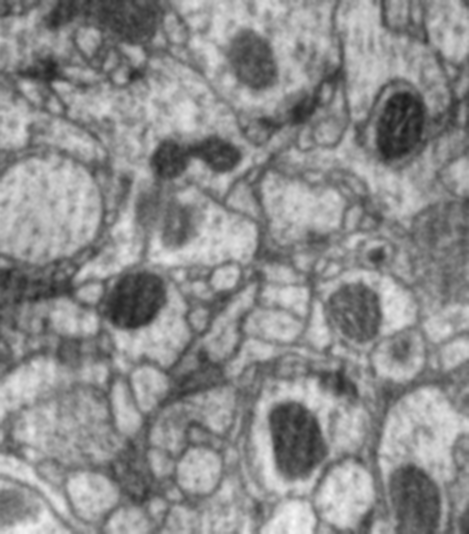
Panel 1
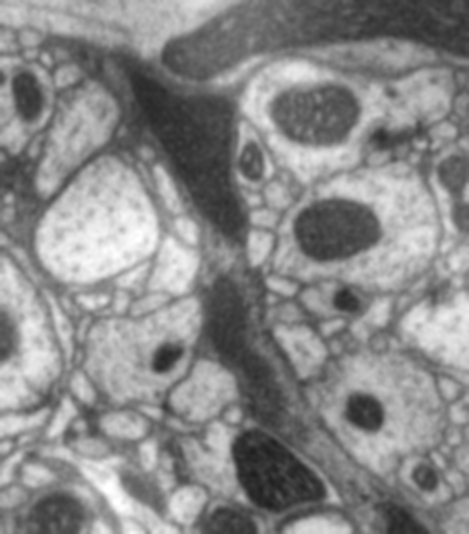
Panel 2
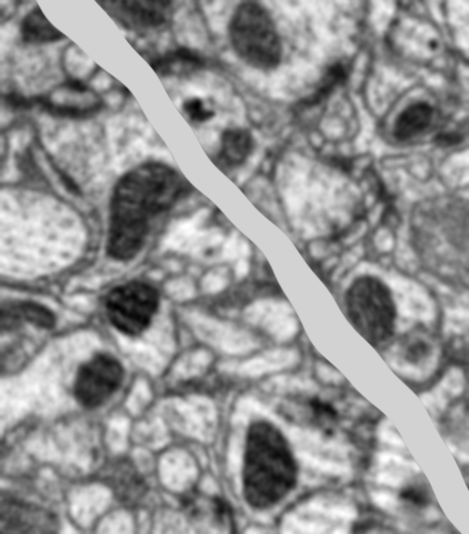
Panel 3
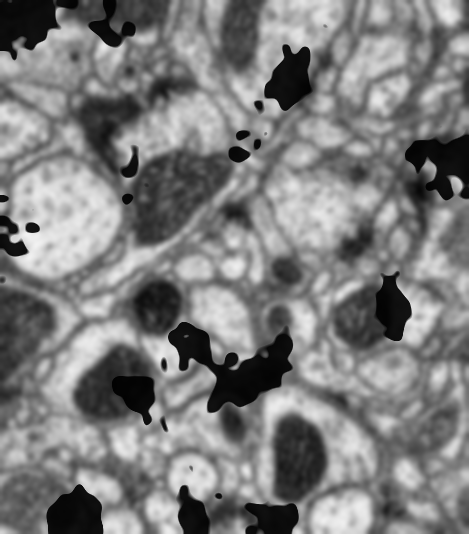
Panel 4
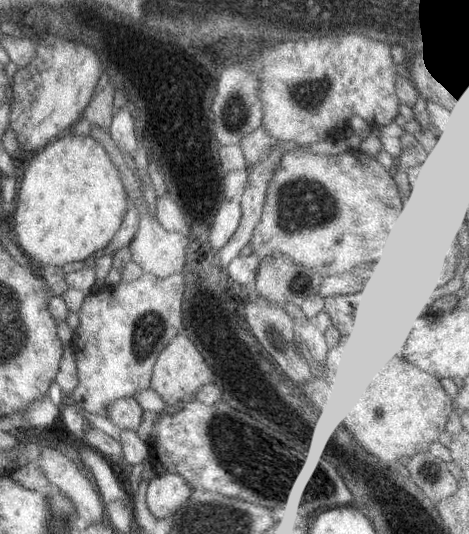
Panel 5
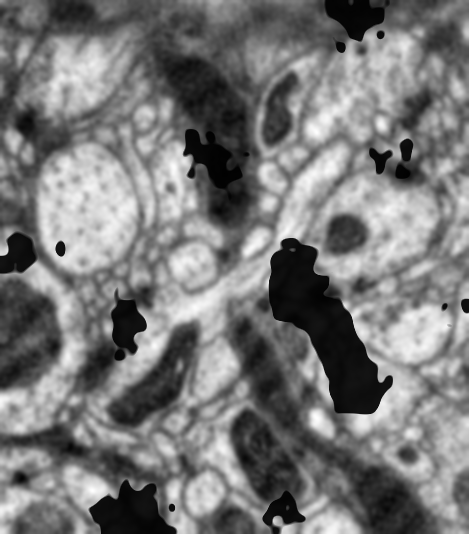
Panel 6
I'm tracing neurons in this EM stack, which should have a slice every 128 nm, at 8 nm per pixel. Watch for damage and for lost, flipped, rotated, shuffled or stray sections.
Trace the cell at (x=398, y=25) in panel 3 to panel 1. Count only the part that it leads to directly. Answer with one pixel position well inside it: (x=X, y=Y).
(x=396, y=4)

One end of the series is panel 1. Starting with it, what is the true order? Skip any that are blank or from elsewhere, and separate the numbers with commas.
1, 3, 4, 6, 5, 2

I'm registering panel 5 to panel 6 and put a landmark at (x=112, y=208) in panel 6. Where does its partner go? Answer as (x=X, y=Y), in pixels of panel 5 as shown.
(x=91, y=206)

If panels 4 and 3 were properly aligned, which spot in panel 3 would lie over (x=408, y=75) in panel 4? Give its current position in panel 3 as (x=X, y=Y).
(x=422, y=85)

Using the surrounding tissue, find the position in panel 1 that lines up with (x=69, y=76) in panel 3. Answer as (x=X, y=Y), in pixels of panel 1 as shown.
(x=91, y=62)

